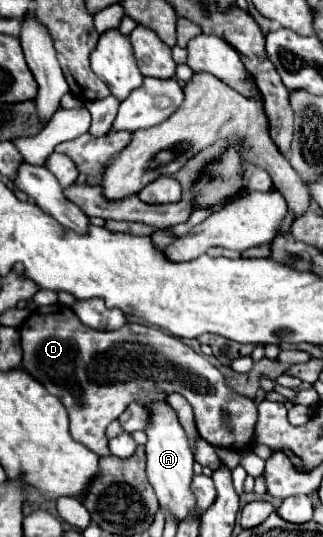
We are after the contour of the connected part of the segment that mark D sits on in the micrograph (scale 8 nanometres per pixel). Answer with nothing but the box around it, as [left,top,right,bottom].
[20,304,258,456]

